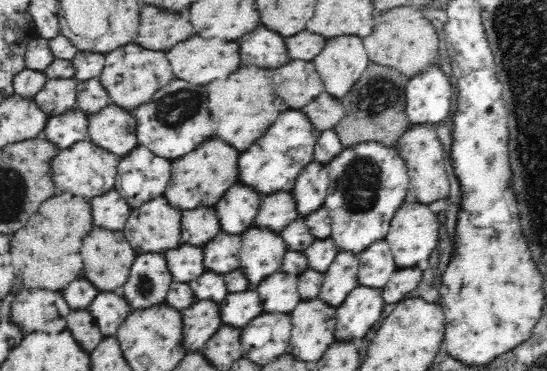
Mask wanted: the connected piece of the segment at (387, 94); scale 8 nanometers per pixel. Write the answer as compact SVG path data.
M371 64L359 78L347 98L341 100L347 108L344 119L335 126L341 144L346 149L365 141L379 141L382 145L397 148L397 144L411 126L406 113L406 90L410 79L395 69Z

